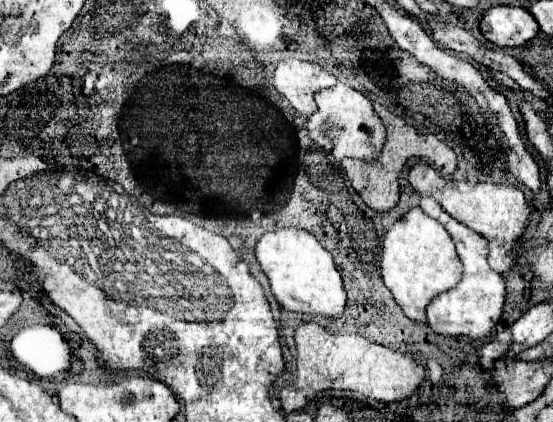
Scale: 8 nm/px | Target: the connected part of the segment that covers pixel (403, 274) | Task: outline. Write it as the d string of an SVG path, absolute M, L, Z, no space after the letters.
M412 208L388 230L384 238L382 278L404 314L414 322L426 322L426 306L430 300L452 290L460 282L462 262L442 224L420 212L420 208Z

